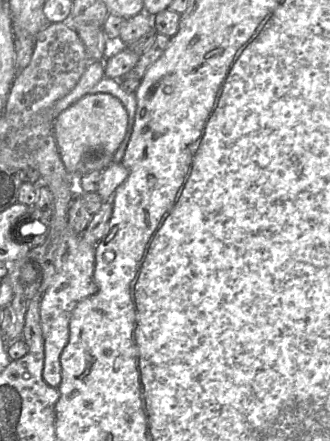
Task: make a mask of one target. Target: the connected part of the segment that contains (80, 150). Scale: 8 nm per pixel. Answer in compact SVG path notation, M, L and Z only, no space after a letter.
M89 93L62 111L54 122L54 136L67 171L78 176L83 161L94 155L114 155L128 125L127 110L109 93Z

